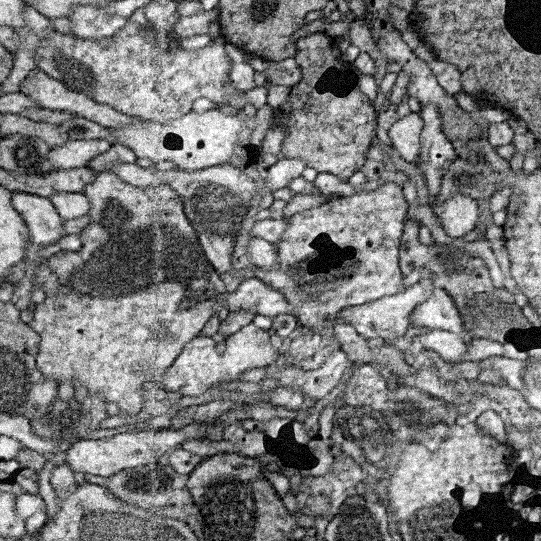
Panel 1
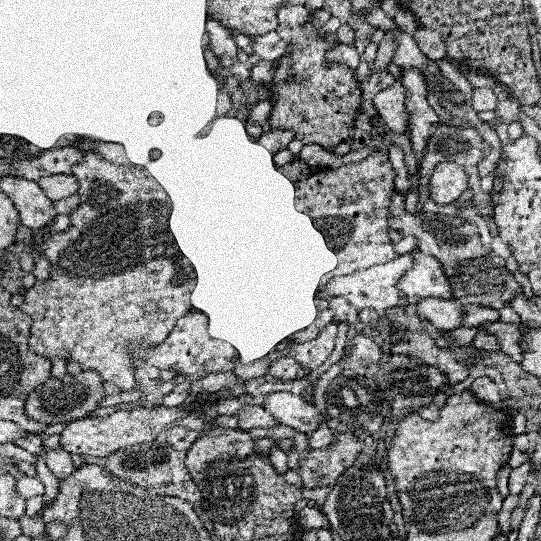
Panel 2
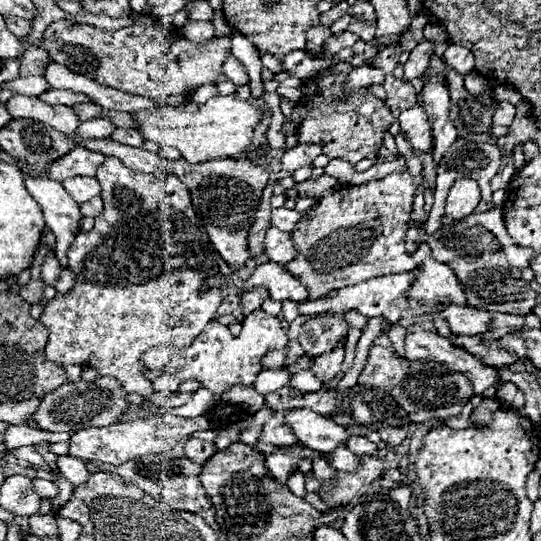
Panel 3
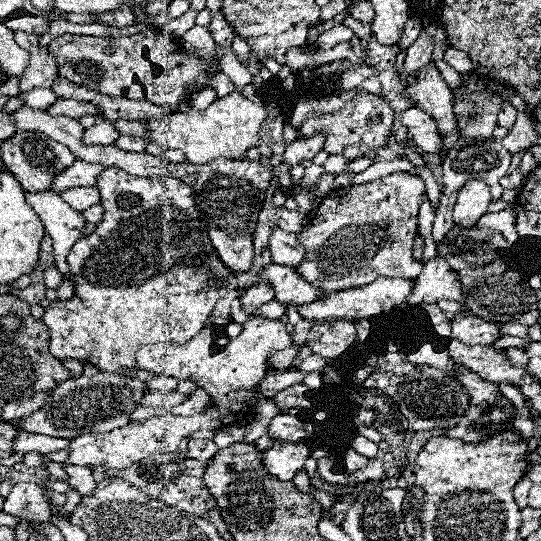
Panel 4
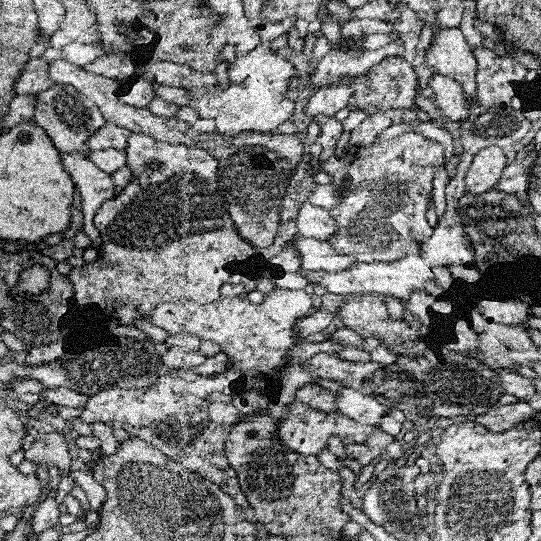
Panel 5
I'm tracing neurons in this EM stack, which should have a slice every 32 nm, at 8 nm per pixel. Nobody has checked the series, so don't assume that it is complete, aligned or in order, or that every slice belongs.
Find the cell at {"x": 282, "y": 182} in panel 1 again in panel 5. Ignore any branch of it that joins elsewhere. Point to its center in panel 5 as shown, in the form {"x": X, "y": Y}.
{"x": 328, "y": 101}

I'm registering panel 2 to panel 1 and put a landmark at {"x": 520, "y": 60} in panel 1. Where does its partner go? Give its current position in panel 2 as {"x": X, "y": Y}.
{"x": 501, "y": 24}

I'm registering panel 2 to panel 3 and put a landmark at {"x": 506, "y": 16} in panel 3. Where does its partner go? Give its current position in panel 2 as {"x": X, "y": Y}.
{"x": 479, "y": 2}

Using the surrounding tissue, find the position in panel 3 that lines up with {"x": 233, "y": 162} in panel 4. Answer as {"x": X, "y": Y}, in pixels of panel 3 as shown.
{"x": 231, "y": 164}

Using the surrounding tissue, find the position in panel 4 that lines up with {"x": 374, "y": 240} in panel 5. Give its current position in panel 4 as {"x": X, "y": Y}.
{"x": 346, "y": 265}

